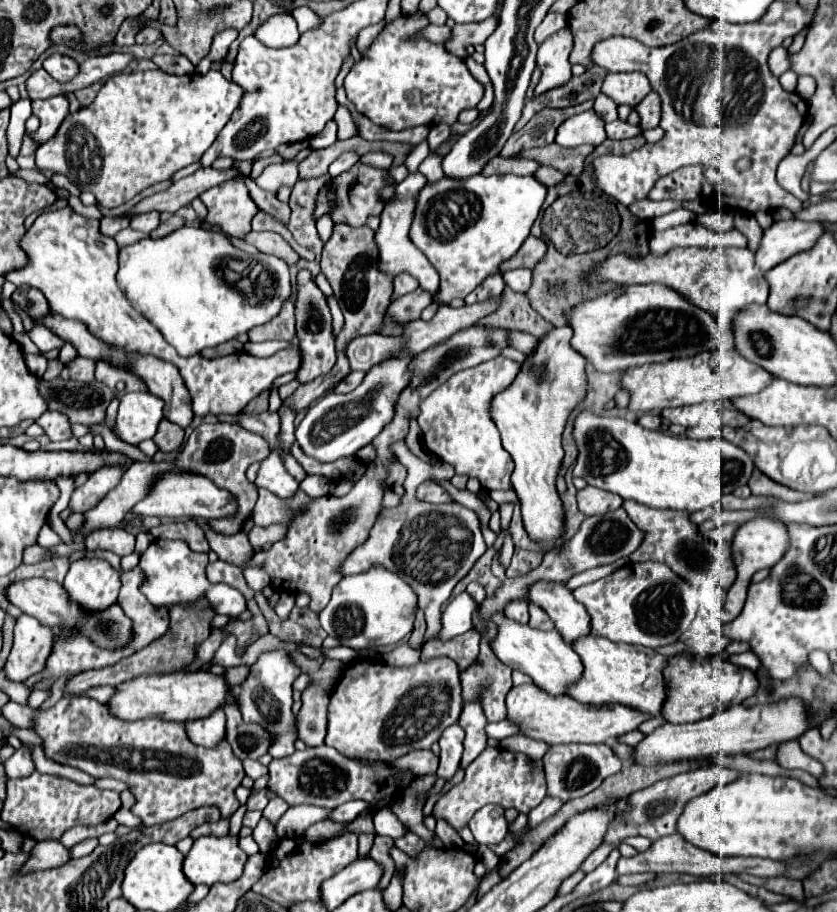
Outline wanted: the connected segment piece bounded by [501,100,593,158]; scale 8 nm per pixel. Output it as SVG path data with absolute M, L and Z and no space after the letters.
M587 100L579 106L571 106L571 108L561 108L561 110L553 110L553 108L543 108L541 112L537 112L527 124L525 128L515 132L515 138L511 138L511 142L507 142L507 146L503 148L501 158L515 158L517 154L521 154L523 150L529 148L539 148L539 146L547 146L555 142L555 132L557 128L571 118L573 114L585 112L593 108L593 100Z

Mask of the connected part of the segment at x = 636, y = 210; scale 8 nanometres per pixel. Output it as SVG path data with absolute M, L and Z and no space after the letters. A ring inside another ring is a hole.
M641 200L641 202L633 202L629 206L631 214L639 216L639 218L657 218L657 216L663 216L671 210L677 210L681 202L671 202L671 200L661 200L661 202L655 202L655 200Z

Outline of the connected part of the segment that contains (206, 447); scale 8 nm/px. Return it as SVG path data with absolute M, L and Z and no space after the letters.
M223 422L201 424L189 436L185 448L179 452L179 456L175 460L175 466L179 470L199 474L199 476L213 480L221 488L229 490L237 500L237 512L233 516L207 520L207 524L213 532L237 534L241 530L243 522L249 518L249 514L257 502L257 486L247 480L245 472L253 462L263 462L267 456L269 456L267 442L261 440L261 436L257 436L257 434L249 434L249 430L245 430L245 428L237 428L235 424L223 424Z

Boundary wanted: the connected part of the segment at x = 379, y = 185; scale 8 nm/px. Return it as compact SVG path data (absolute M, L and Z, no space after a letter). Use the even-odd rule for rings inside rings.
M357 162L347 174L339 174L335 178L331 178L321 190L319 190L319 196L317 196L317 202L315 202L315 212L313 212L313 218L319 220L323 214L327 214L333 224L349 224L349 226L365 226L367 218L369 216L379 216L381 210L383 210L383 202L379 198L379 192L387 186L393 184L393 178L389 174L389 170L379 170L379 168L373 168L369 164L363 164L363 162ZM329 186L335 188L335 206L331 206L331 200L327 196L329 192Z

